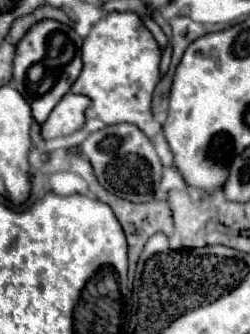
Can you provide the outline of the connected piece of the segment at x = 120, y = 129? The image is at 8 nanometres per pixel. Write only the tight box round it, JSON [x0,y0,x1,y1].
[78,123,162,203]

